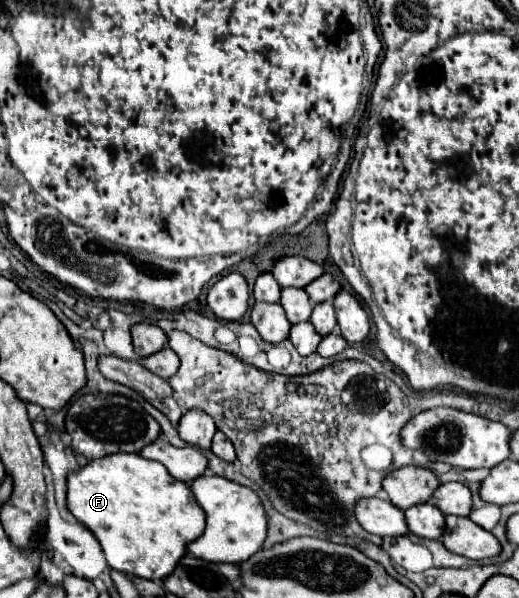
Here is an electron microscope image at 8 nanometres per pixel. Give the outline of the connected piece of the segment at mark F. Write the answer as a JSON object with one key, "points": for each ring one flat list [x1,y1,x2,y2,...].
{"points":[[129,452,103,456,103,460,91,460,77,472,69,472,67,506,71,514,97,536,111,568,147,580,163,580,165,576,169,576,183,556,185,546,191,540,199,538,205,528,205,514,197,506,197,502,193,502,189,486,175,480,161,462,145,460,143,456]]}

